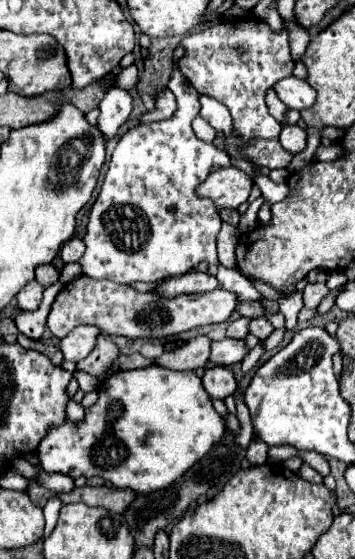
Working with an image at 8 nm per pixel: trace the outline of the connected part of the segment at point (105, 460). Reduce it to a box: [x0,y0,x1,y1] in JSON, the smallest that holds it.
[38,366,224,494]

